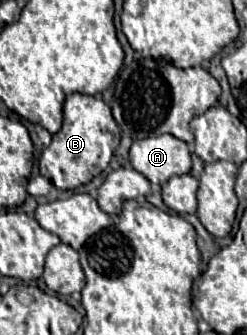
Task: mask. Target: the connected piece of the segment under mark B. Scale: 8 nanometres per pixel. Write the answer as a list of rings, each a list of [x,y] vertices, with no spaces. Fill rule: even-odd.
[[[71,93],[63,106],[63,127],[53,135],[51,145],[39,158],[39,172],[51,179],[59,189],[75,189],[97,177],[111,161],[119,145],[119,127],[111,115],[111,107],[97,97]]]

